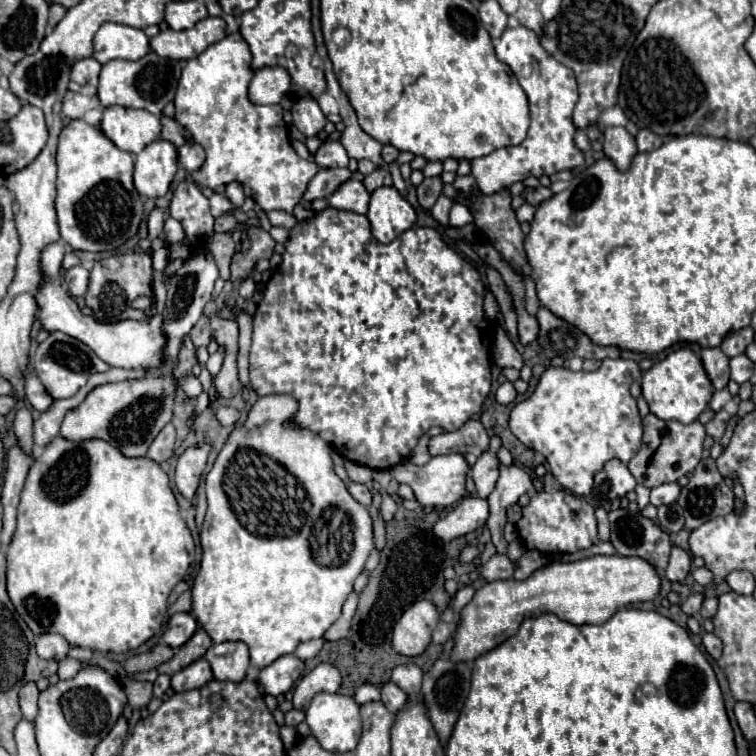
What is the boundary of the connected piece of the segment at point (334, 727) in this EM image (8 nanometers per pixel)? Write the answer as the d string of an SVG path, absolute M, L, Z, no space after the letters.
M319 693L313 697L309 709L307 709L307 725L313 733L313 737L319 741L319 745L329 753L347 753L357 747L357 741L361 737L361 713L359 705L353 701L353 697L339 695L339 693Z

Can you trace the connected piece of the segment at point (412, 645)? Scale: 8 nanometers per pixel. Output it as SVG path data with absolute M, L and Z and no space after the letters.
M431 601L413 603L393 629L393 649L401 655L421 655L431 643L431 633L439 621L439 611Z

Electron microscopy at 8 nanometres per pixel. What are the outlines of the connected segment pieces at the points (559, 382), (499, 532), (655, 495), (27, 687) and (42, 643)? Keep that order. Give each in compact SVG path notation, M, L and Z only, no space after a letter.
M603 359L597 371L569 371L565 367L549 365L531 397L517 403L509 415L509 429L513 435L527 445L547 457L549 469L553 477L561 483L563 489L573 495L587 495L593 487L593 475L609 461L619 459L621 463L629 463L637 449L641 447L643 425L637 411L637 403L629 393L633 381L641 379L641 369L631 359Z
M501 465L501 475L497 481L495 491L489 495L489 519L487 527L493 537L493 545L499 553L507 553L507 541L503 539L503 527L507 523L505 511L509 505L517 503L517 499L523 493L529 493L533 489L531 477L517 465Z
M665 483L659 485L655 489L651 489L651 505L659 507L659 505L669 505L679 497L679 485L677 483Z
M25 683L25 685L21 687L21 691L19 691L19 705L21 705L23 717L25 717L27 721L31 721L31 723L35 721L37 709L39 709L37 697L39 697L39 689L37 689L35 683Z
M45 633L45 635L35 637L35 645L37 645L37 655L41 659L61 661L67 657L67 651L69 651L69 643L61 635L55 635L55 633Z

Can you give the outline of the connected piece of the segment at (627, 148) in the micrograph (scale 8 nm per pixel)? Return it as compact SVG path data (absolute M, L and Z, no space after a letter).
M609 127L605 129L603 135L605 135L605 143L603 143L605 157L609 157L617 165L617 169L627 171L637 153L635 139L627 133L625 127Z

